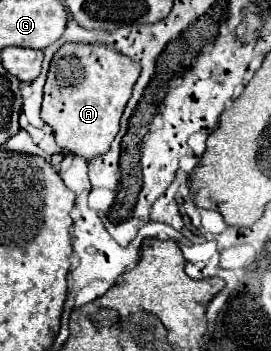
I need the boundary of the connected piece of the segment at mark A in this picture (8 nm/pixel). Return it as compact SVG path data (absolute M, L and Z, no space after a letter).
M64 44L50 62L50 70L44 84L42 120L52 128L56 144L86 162L106 154L114 136L122 112L132 96L132 88L140 76L140 66L104 44Z

